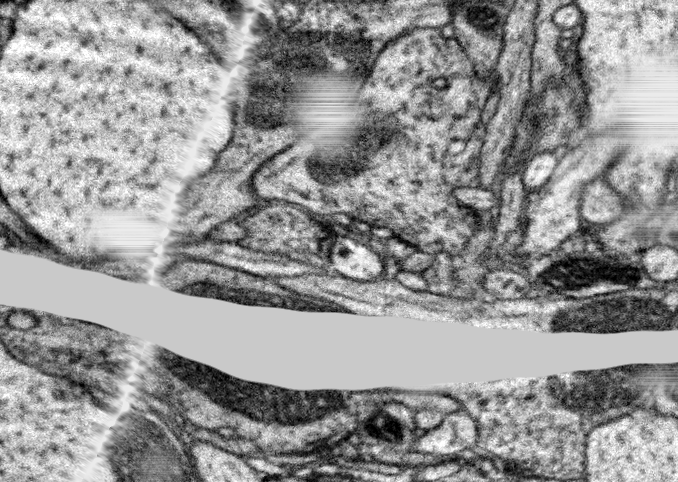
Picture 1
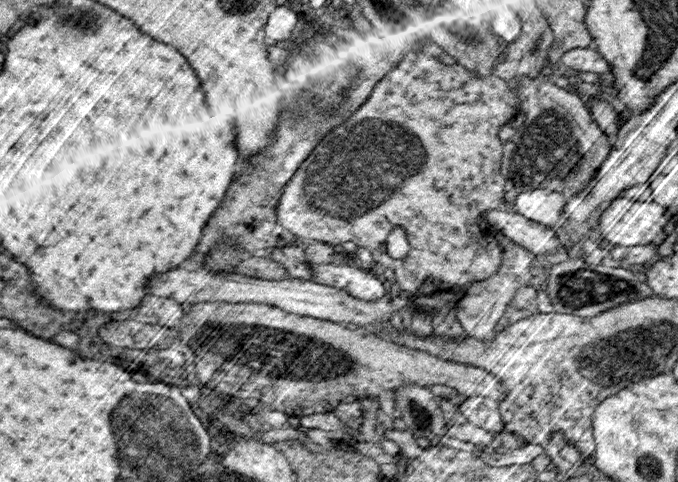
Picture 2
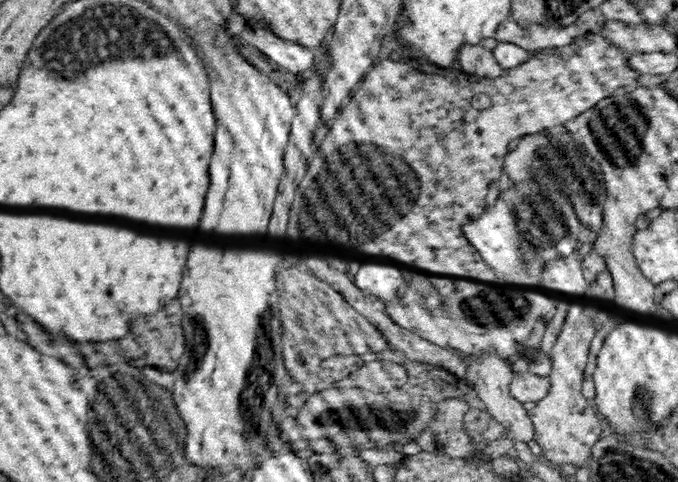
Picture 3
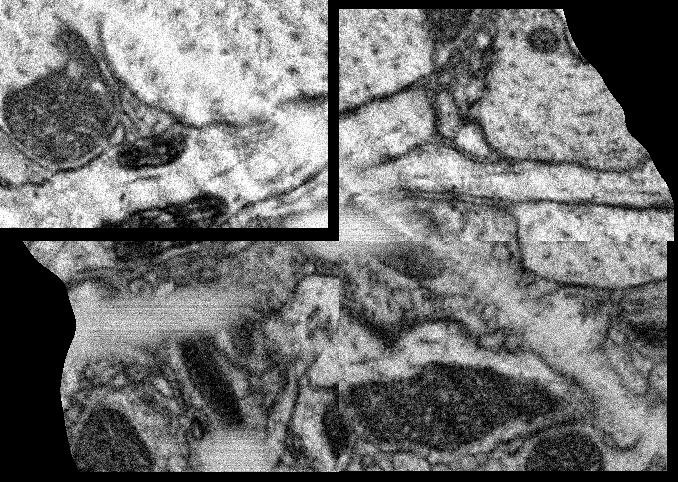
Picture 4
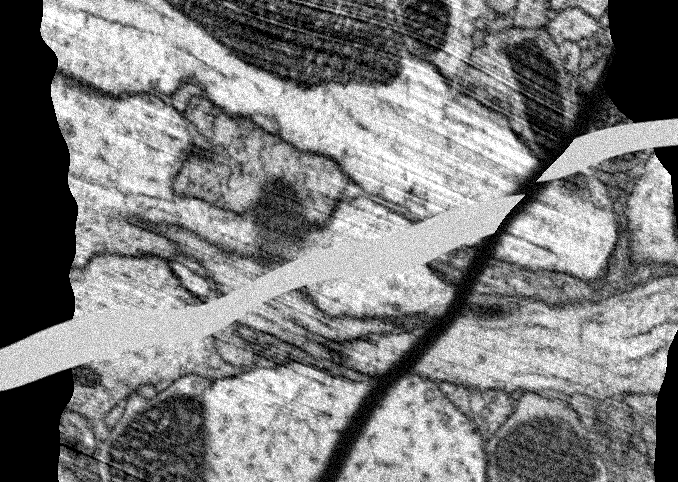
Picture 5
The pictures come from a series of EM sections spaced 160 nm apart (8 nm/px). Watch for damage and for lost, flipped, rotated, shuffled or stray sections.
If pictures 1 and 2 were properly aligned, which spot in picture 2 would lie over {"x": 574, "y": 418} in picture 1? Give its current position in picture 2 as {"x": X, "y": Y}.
{"x": 582, "y": 399}

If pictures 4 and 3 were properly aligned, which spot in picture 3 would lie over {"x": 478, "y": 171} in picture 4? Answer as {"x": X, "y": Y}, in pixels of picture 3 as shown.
{"x": 332, "y": 85}

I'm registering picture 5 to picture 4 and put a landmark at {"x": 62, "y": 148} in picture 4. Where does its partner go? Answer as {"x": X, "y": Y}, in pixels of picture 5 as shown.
{"x": 551, "y": 418}

